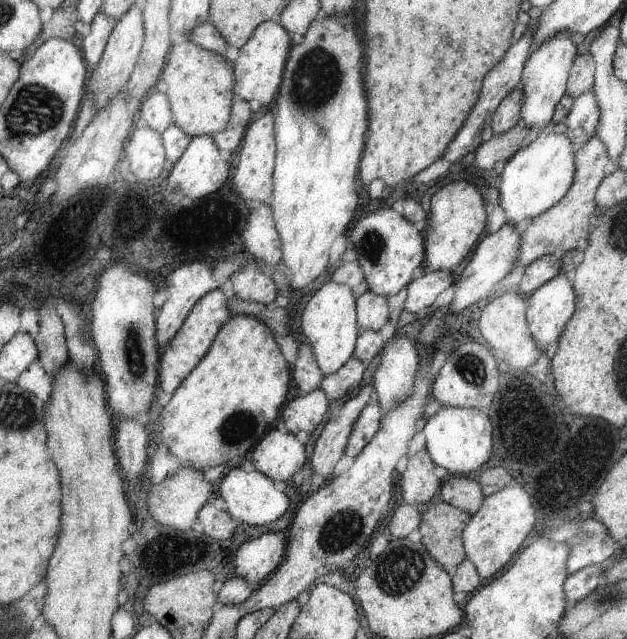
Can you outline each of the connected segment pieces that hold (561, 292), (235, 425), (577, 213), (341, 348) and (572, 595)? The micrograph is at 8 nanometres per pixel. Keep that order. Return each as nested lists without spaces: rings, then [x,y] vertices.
[[[559,273],[527,297],[527,322],[540,350],[558,342],[568,320],[575,314],[576,300],[573,284]]]
[[[235,316],[231,318],[223,329],[216,334],[215,342],[212,342],[211,350],[208,350],[207,354],[204,354],[204,358],[200,360],[200,365],[196,366],[195,370],[192,370],[191,374],[188,374],[187,378],[184,378],[184,382],[176,388],[176,392],[172,394],[172,398],[164,408],[158,409],[156,414],[160,422],[160,442],[168,448],[169,452],[180,460],[183,466],[190,466],[194,470],[204,471],[212,469],[213,467],[224,465],[228,463],[236,456],[247,457],[246,452],[257,444],[270,430],[270,426],[274,424],[274,420],[280,416],[280,406],[284,406],[286,402],[286,396],[290,392],[290,364],[286,362],[286,358],[282,356],[282,350],[278,346],[278,342],[274,340],[274,334],[272,330],[260,320],[260,318],[254,318],[254,316]]]
[[[594,136],[586,145],[575,152],[576,173],[571,190],[552,209],[532,219],[521,230],[518,258],[512,272],[521,266],[528,266],[544,256],[563,256],[564,252],[576,248],[580,240],[587,240],[590,236],[590,216],[596,212],[598,203],[595,202],[596,190],[600,182],[604,181],[611,169],[611,158],[606,146],[598,136]]]
[[[347,257],[336,266],[336,272],[328,276],[326,284],[306,304],[300,326],[306,341],[312,346],[318,368],[324,376],[343,369],[354,357],[356,338],[359,338],[359,323],[356,320],[356,298],[368,291],[368,284],[360,264]]]
[[[604,565],[588,566],[568,576],[564,582],[564,598],[567,606],[574,606],[576,602],[584,600],[600,584],[604,577]]]

